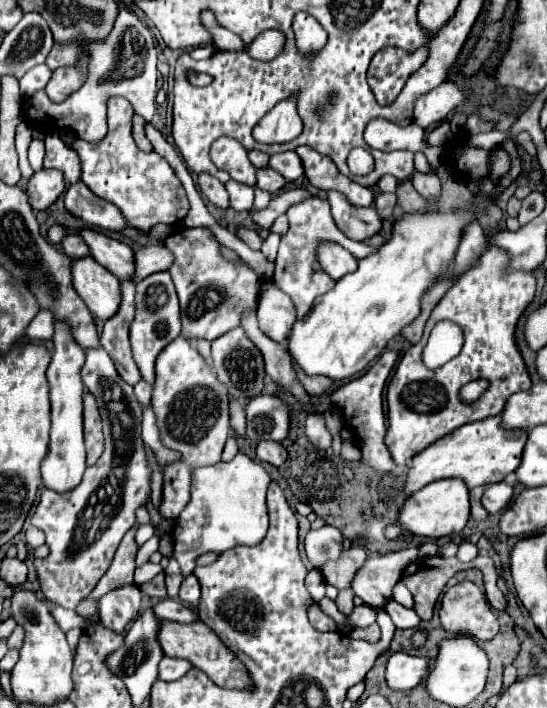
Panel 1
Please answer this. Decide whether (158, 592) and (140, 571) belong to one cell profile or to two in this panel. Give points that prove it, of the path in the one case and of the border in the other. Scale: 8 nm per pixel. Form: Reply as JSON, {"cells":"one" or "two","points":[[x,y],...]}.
{"cells":"two","points":[[138,586],[141,586],[141,584],[144,584],[145,582],[149,582],[149,580],[152,580],[157,574],[160,574],[163,571]]}

